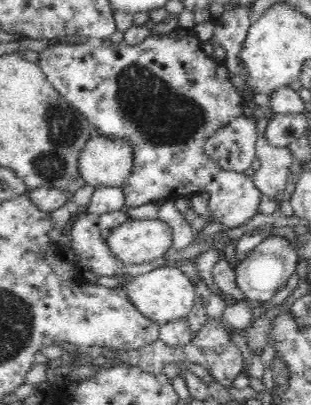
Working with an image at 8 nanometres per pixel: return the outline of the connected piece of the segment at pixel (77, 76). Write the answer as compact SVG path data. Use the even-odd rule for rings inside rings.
M177 26L169 33L159 34L158 36L147 36L142 42L133 45L120 39L114 39L103 45L99 45L99 47L93 48L86 43L49 44L46 49L38 53L38 64L46 75L47 81L49 81L73 107L83 112L83 115L94 125L99 133L109 137L129 138L129 140L133 142L136 156L135 168L133 169L133 174L125 180L122 185L125 192L126 206L128 208L162 200L174 201L177 198L184 198L186 196L191 199L191 197L197 196L198 194L205 194L205 196L207 196L207 204L209 204L208 208L210 209L212 218L220 222L226 230L241 227L241 225L245 225L249 219L253 219L253 217L257 215L257 209L259 209L259 203L261 203L262 192L257 189L253 179L245 176L243 173L222 169L217 162L205 154L205 145L207 145L207 141L209 141L219 129L227 127L227 123L229 123L229 121L235 121L237 117L244 117L243 105L246 103L245 99L243 99L243 95L239 93L239 89L237 89L237 87L233 85L233 81L231 81L231 73L229 73L229 68L225 66L225 60L218 60L216 62L216 58L207 55L207 49L203 49L199 37L192 31L192 28Z

